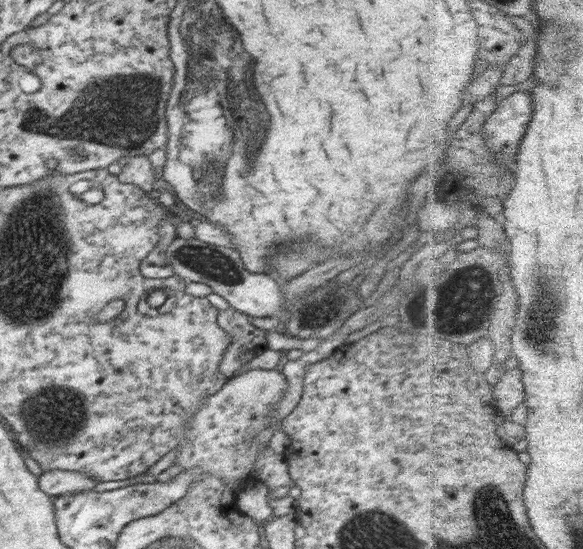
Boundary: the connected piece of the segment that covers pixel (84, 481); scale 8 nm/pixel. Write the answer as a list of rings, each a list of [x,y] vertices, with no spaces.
[[[53,470],[42,473],[38,478],[40,489],[52,497],[56,495],[67,495],[69,492],[91,491],[98,483],[87,474],[70,471]]]

